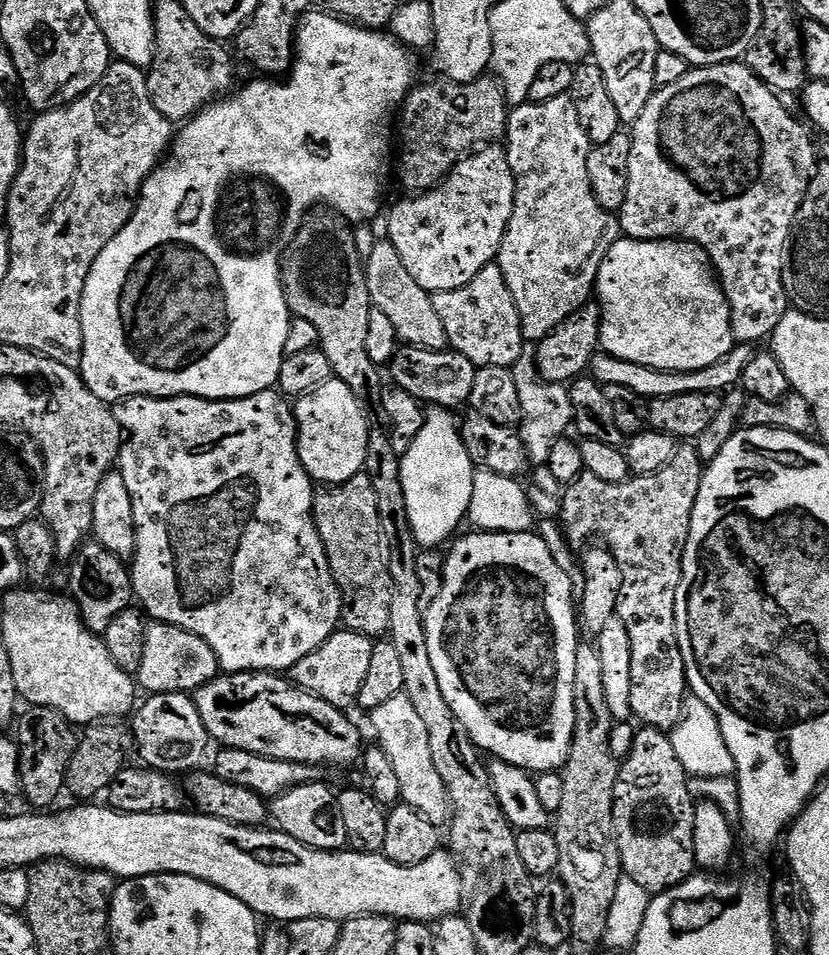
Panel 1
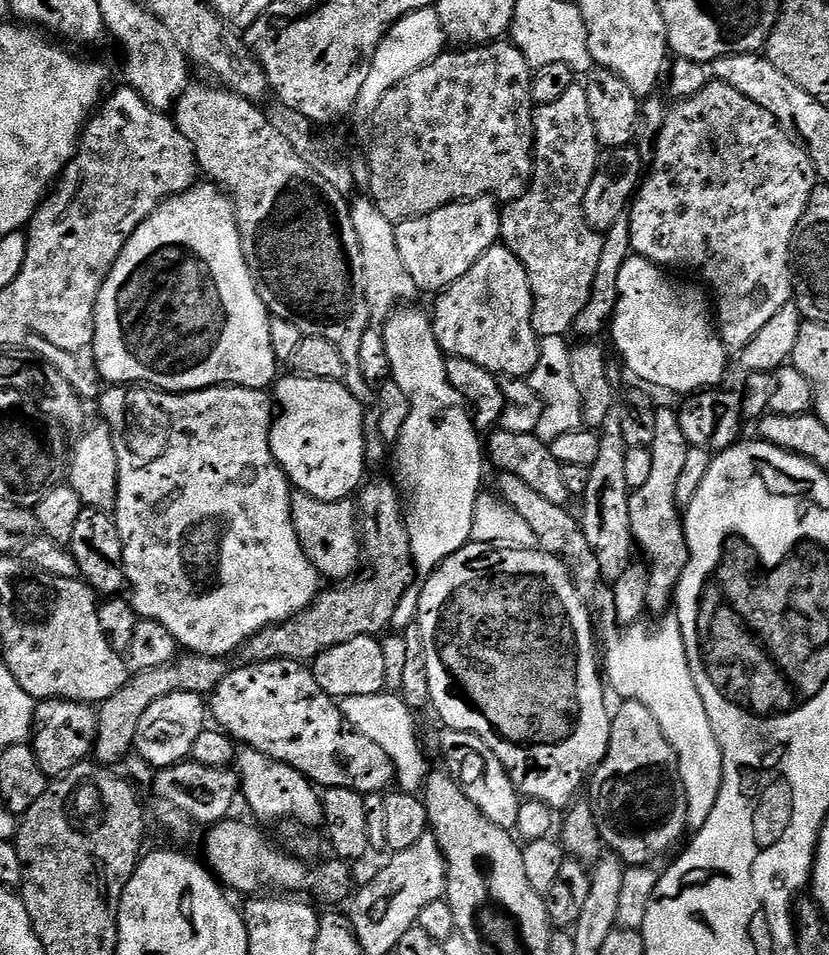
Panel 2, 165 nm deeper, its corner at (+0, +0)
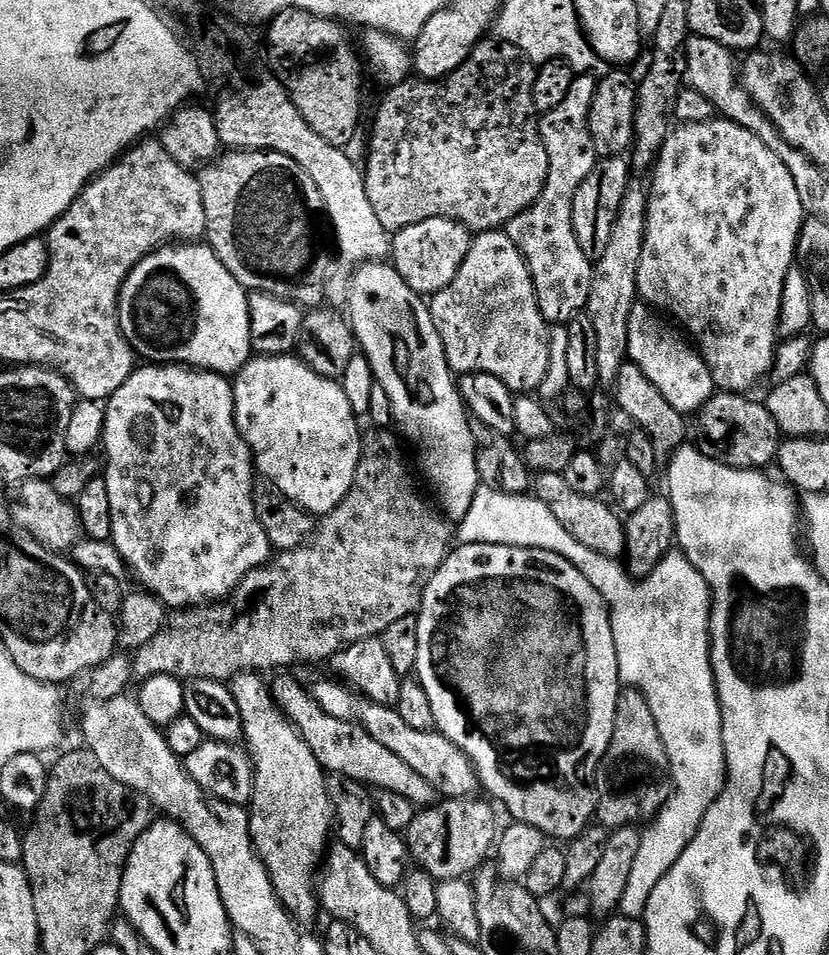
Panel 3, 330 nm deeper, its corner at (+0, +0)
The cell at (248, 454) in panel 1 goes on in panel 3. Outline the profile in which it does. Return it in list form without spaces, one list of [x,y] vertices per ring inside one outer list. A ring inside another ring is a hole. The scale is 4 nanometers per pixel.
[[[148,364],[137,367],[132,376],[126,378],[126,382],[122,382],[122,386],[118,386],[118,390],[106,401],[102,441],[106,467],[103,469],[102,478],[106,482],[106,490],[110,490],[112,545],[116,547],[134,576],[144,583],[141,585],[172,610],[227,601],[248,574],[256,568],[261,568],[274,556],[273,546],[266,538],[266,530],[262,530],[262,522],[256,513],[258,473],[254,467],[252,452],[236,424],[232,385],[233,381],[227,375],[218,372],[202,372],[178,364]]]

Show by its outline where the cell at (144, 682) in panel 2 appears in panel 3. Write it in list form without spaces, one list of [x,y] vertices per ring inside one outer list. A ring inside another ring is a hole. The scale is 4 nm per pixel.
[[[373,427],[371,431],[363,433],[358,470],[354,474],[354,482],[350,486],[346,498],[342,498],[340,505],[319,521],[312,539],[303,544],[301,548],[292,548],[289,552],[279,553],[268,563],[263,564],[261,568],[254,569],[241,582],[240,587],[228,597],[226,602],[213,602],[207,606],[173,611],[167,617],[163,630],[154,634],[154,638],[150,638],[150,642],[146,642],[146,646],[135,649],[131,661],[132,675],[137,681],[143,682],[155,676],[172,676],[181,682],[193,680],[230,682],[235,676],[241,676],[244,672],[268,674],[271,668],[288,670],[291,669],[288,668],[291,664],[316,664],[319,660],[328,662],[346,646],[350,646],[354,642],[362,642],[371,636],[381,637],[386,626],[398,622],[398,618],[416,616],[419,613],[420,603],[430,578],[434,578],[434,574],[444,565],[444,560],[448,557],[450,551],[448,543],[454,540],[454,528],[447,516],[441,514],[435,507],[432,507],[433,509],[428,508],[423,494],[420,493],[419,486],[416,485],[415,478],[412,477],[411,470],[408,469],[407,462],[404,461],[404,452],[400,449],[401,437],[399,435],[396,437],[395,431],[386,428]]]

